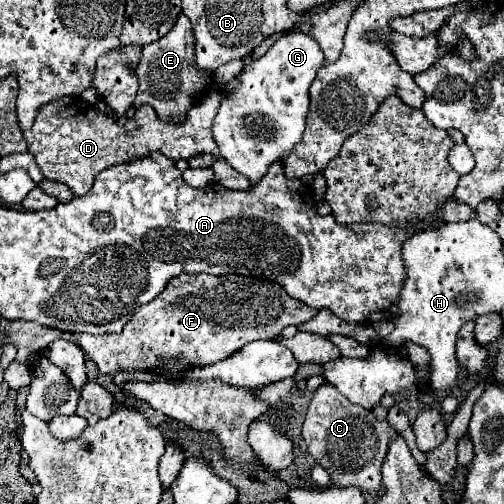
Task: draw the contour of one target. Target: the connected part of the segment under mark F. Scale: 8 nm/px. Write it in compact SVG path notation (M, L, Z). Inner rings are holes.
M180 274L176 276L164 292L160 292L152 302L140 306L140 310L132 316L132 320L124 326L120 334L80 334L78 346L84 350L84 354L98 366L102 374L114 376L118 370L158 370L158 368L170 368L172 362L180 362L184 366L208 366L216 364L240 348L244 348L248 342L254 340L272 340L278 338L282 328L294 324L300 326L314 318L318 314L316 308L306 306L300 300L290 298L280 284L270 280L258 280L252 276L238 276L238 274L226 274L226 276L208 276L208 274Z

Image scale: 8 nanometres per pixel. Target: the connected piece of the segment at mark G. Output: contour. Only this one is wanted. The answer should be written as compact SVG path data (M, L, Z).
M294 32L276 40L262 58L224 86L212 132L222 158L252 184L258 184L268 168L300 142L310 106L308 88L322 64L324 54L316 40L304 32Z

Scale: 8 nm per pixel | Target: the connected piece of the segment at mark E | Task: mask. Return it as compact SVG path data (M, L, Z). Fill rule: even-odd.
M180 14L174 28L160 40L146 44L142 48L142 58L136 68L138 76L138 96L136 106L150 104L158 118L166 124L184 124L188 118L188 110L202 102L204 96L196 94L210 94L214 86L214 72L200 70L196 66L196 36L188 16Z

